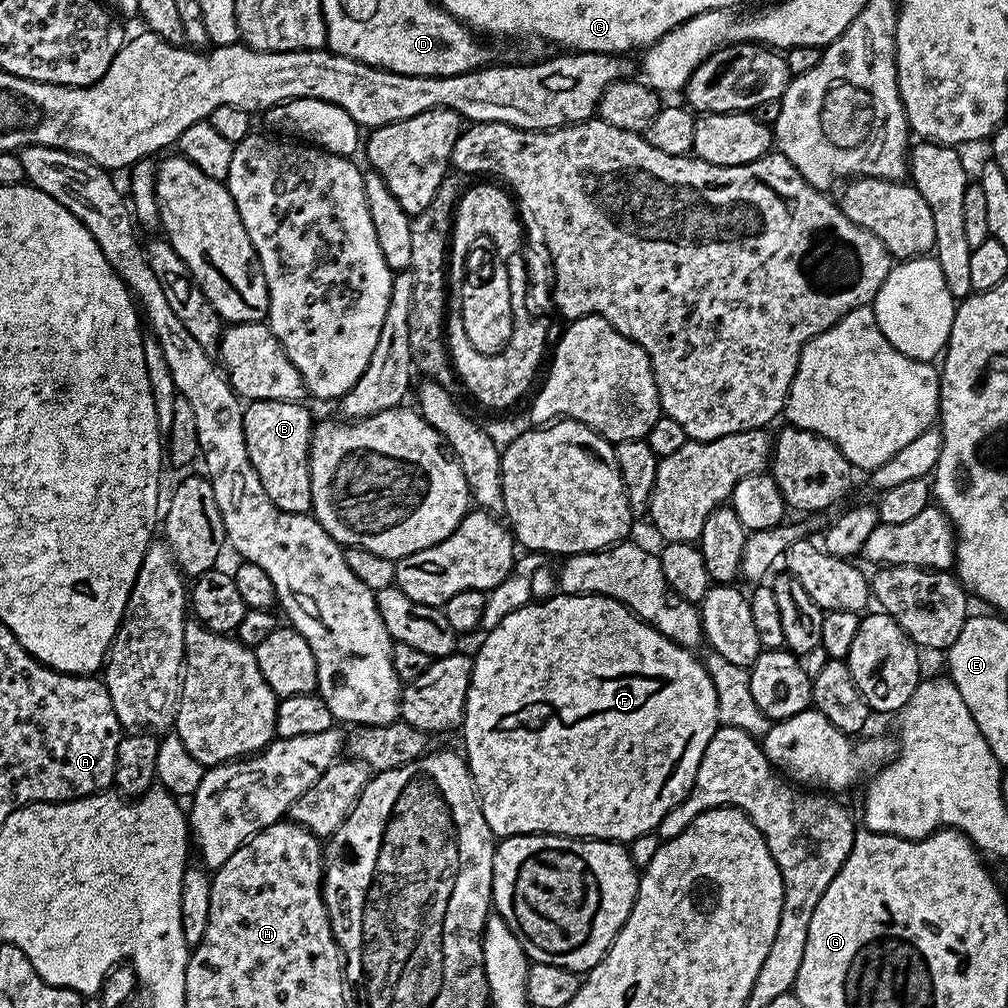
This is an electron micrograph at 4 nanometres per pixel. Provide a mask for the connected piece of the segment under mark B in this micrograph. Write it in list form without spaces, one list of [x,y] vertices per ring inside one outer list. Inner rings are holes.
[[[254,400],[244,408],[244,433],[246,450],[252,463],[252,469],[258,474],[266,494],[281,512],[307,513],[312,506],[312,475],[310,474],[310,449],[314,419],[300,402],[278,402],[277,400]]]

